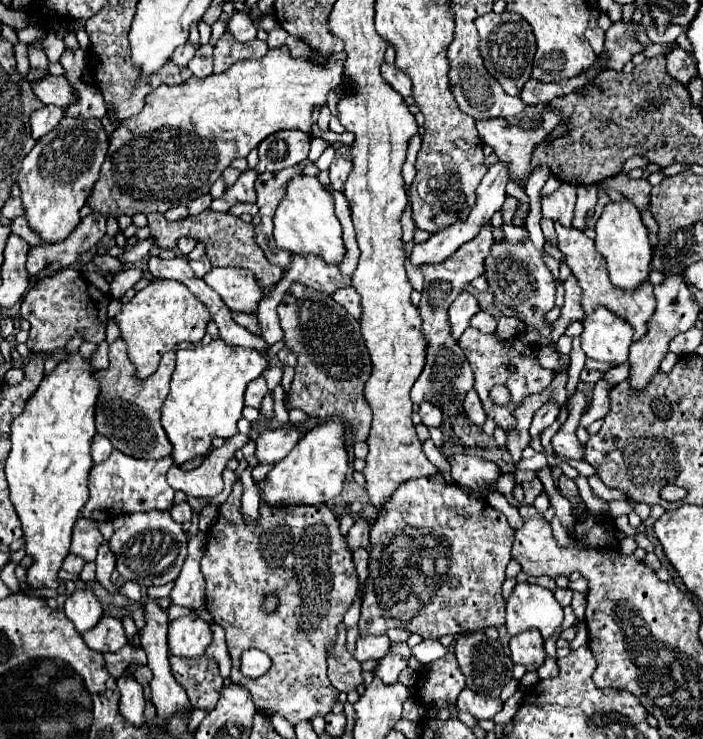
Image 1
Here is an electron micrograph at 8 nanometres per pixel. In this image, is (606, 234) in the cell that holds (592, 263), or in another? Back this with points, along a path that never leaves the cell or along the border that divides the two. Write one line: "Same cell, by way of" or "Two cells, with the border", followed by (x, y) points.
Two cells, with the border (594, 240), (595, 249), (602, 255), (602, 258), (606, 259), (608, 274), (611, 283), (615, 287), (634, 291), (639, 283), (649, 278)

